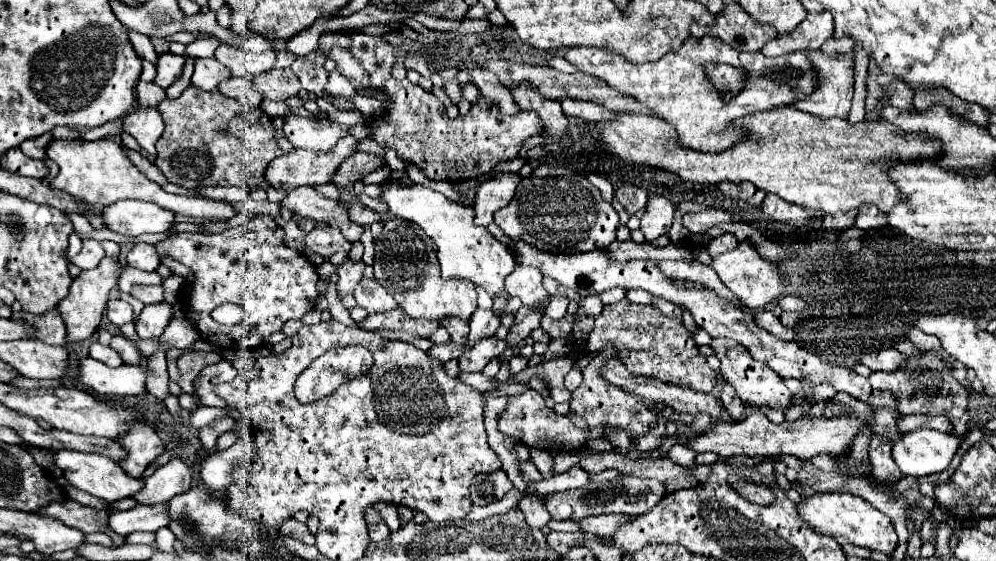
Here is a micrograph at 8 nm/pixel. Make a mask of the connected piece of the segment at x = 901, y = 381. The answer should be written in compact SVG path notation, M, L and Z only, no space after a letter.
M919 351L919 355L909 357L895 371L873 371L869 381L873 389L887 389L895 395L897 411L901 415L945 415L955 425L957 437L967 433L969 389L953 377L951 363L939 357L935 351Z

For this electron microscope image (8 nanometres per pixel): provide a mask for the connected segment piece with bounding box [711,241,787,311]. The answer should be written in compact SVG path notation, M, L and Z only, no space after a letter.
M741 241L733 251L727 251L719 257L713 257L711 261L711 267L717 271L719 279L725 283L725 287L735 295L739 297L739 301L743 303L743 307L755 311L755 309L763 309L767 303L775 301L777 297L783 295L785 291L785 281L779 277L779 271L777 267L763 259L757 249L753 247L751 241Z

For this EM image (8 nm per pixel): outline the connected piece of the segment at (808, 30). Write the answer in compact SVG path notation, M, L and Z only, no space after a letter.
M829 11L809 13L797 29L777 35L775 39L767 41L761 53L765 57L779 57L789 51L803 51L803 49L819 49L829 37L833 35L833 15Z

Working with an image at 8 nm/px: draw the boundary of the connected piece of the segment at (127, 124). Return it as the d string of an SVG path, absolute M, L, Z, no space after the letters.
M137 105L135 111L131 111L123 119L123 131L133 135L137 143L149 153L155 155L155 141L163 133L163 119L157 107L141 107Z

